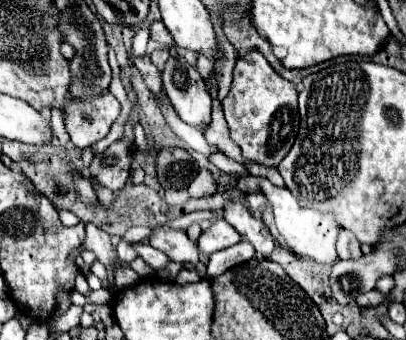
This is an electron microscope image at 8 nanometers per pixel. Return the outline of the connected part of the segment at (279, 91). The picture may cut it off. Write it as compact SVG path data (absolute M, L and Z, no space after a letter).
M249 51L247 55L237 59L233 71L233 85L223 101L223 111L231 137L241 147L247 161L275 167L289 153L297 137L299 111L295 85L277 75L275 69L267 63L267 59L257 51Z

